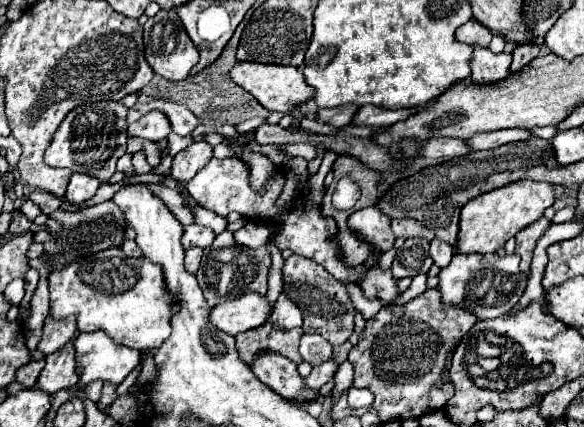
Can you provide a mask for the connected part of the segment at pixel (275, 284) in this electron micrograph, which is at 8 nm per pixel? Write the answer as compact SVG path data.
M270 238L270 242L268 242L266 246L268 246L268 248L270 248L270 252L272 252L272 264L269 270L268 291L266 297L270 304L274 304L282 292L282 268L285 260L282 258L280 250L274 250L274 248L272 248L272 238Z

